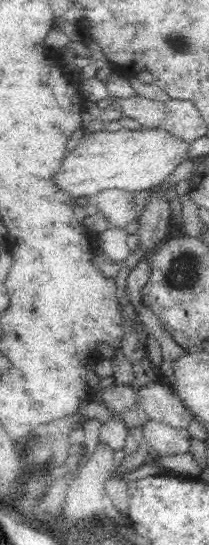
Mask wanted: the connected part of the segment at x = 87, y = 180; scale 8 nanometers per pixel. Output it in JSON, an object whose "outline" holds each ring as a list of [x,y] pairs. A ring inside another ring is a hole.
{"outline":[[[105,127],[99,132],[80,129],[77,146],[64,157],[59,171],[53,176],[54,184],[72,199],[88,197],[91,201],[105,189],[120,189],[136,193],[153,189],[168,180],[181,163],[190,160],[186,141],[172,137],[163,127],[111,131]]]}

